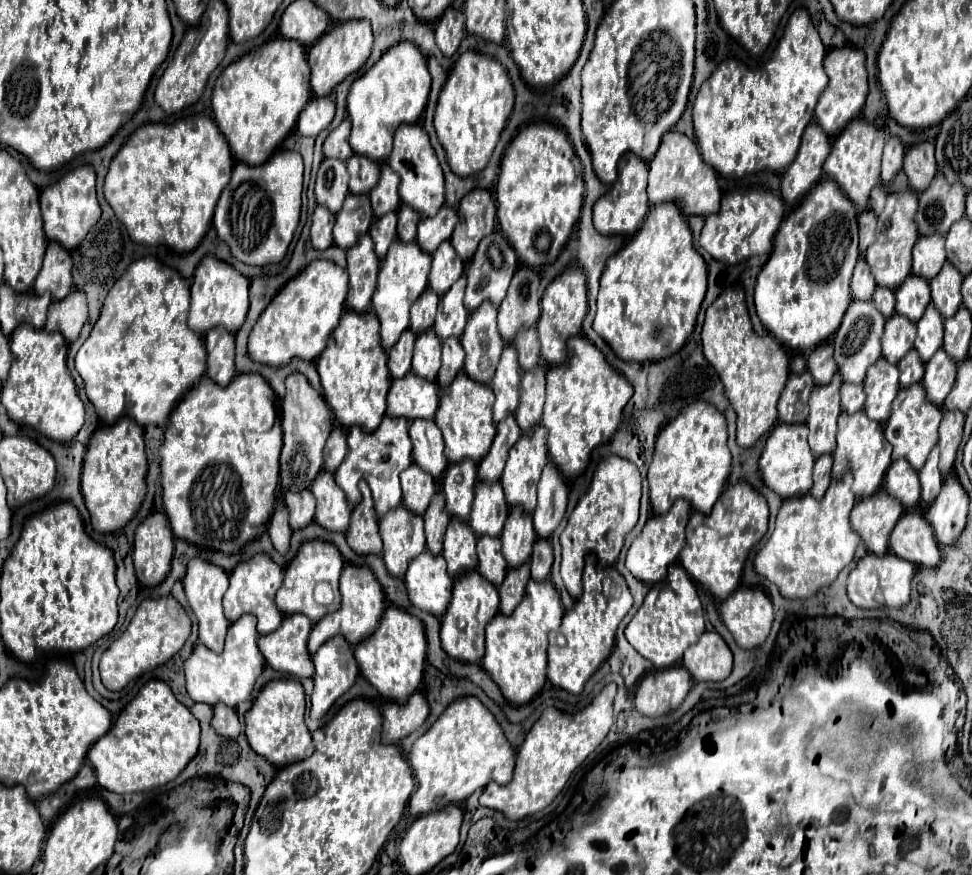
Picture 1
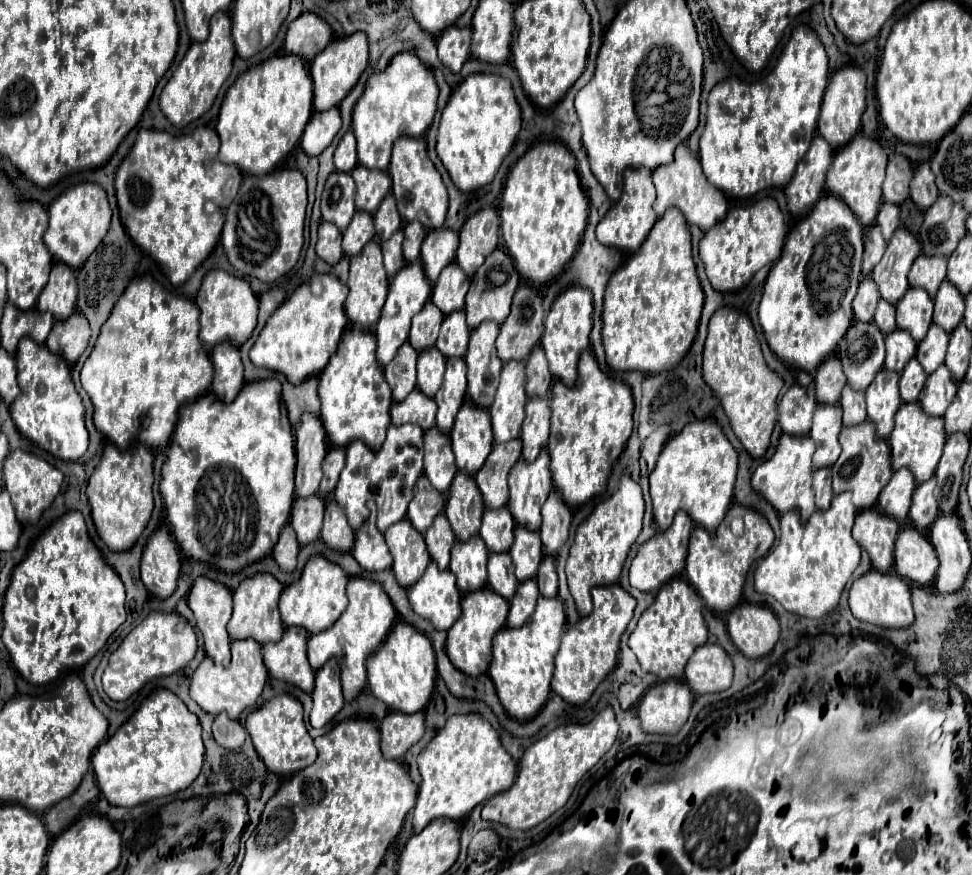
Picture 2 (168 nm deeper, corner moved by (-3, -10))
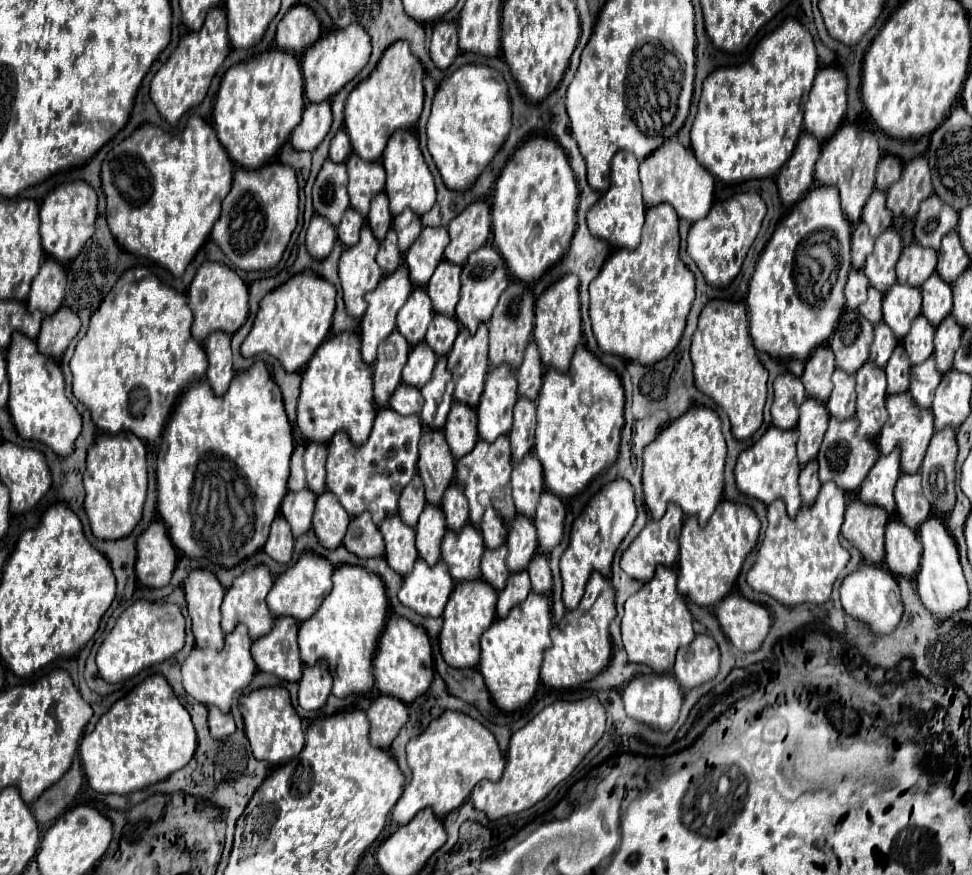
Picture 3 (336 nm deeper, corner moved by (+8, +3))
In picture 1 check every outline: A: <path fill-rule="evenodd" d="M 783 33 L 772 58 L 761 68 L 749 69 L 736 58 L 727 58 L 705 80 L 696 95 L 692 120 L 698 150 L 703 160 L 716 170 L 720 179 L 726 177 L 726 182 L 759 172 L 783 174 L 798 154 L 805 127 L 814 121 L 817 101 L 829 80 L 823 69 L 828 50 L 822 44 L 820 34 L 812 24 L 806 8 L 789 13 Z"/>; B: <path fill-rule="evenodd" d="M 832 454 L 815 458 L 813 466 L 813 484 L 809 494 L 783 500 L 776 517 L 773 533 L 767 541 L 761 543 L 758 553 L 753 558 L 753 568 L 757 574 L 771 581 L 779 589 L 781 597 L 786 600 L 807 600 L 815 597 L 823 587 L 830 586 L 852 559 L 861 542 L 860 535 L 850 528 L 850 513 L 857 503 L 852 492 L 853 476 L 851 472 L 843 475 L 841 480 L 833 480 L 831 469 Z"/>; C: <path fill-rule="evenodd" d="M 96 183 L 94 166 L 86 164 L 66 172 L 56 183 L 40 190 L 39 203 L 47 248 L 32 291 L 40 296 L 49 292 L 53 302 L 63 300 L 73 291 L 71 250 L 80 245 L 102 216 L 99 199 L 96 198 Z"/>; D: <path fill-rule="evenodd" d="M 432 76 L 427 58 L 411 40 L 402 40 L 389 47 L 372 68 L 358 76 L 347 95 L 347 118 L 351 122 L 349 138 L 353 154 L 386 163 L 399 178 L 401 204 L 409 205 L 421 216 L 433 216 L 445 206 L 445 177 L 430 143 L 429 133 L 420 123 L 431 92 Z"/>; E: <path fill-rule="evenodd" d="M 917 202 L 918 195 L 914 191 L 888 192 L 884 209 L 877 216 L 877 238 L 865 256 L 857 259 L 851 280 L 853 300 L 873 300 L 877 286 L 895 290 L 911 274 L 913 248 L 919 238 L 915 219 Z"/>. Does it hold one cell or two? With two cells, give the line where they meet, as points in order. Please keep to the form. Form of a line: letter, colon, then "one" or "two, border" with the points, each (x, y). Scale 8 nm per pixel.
A: one
B: two, border (833, 480), (825, 490), (822, 498), (817, 499), (809, 494)
C: two, border (47, 242), (49, 240), (58, 241), (70, 252)
D: two, border (419, 123), (402, 123), (394, 131), (392, 148), (386, 162)
E: two, border (864, 257), (870, 271), (877, 285)

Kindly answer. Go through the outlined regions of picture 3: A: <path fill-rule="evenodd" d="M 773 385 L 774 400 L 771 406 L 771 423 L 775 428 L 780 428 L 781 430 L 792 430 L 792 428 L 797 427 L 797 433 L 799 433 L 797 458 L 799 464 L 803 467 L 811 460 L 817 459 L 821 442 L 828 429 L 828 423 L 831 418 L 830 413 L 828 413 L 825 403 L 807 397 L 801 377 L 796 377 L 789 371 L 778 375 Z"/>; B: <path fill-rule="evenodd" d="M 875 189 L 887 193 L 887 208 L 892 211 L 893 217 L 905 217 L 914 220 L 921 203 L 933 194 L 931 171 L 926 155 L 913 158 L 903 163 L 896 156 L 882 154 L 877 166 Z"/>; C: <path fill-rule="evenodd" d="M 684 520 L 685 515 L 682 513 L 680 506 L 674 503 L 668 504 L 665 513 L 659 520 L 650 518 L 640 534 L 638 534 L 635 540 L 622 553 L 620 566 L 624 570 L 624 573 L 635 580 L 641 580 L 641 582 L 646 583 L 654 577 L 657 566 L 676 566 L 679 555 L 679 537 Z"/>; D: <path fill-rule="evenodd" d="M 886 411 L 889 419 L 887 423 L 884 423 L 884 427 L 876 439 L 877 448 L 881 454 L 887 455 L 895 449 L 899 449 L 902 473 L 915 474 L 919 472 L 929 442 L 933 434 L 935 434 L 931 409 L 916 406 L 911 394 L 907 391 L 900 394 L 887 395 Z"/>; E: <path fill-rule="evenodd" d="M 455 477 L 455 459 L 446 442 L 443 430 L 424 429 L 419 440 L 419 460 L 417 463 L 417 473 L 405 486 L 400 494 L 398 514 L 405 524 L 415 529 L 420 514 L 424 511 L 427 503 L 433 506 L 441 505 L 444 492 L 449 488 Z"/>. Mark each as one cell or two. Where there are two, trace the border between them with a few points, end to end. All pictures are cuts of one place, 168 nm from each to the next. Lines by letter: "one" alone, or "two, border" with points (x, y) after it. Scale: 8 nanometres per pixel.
A: two, border (806, 396), (798, 408), (797, 426)
B: two, border (903, 163), (899, 176), (887, 188), (887, 192)
C: one
D: one
E: two, border (417, 472), (423, 484), (424, 497), (427, 502)

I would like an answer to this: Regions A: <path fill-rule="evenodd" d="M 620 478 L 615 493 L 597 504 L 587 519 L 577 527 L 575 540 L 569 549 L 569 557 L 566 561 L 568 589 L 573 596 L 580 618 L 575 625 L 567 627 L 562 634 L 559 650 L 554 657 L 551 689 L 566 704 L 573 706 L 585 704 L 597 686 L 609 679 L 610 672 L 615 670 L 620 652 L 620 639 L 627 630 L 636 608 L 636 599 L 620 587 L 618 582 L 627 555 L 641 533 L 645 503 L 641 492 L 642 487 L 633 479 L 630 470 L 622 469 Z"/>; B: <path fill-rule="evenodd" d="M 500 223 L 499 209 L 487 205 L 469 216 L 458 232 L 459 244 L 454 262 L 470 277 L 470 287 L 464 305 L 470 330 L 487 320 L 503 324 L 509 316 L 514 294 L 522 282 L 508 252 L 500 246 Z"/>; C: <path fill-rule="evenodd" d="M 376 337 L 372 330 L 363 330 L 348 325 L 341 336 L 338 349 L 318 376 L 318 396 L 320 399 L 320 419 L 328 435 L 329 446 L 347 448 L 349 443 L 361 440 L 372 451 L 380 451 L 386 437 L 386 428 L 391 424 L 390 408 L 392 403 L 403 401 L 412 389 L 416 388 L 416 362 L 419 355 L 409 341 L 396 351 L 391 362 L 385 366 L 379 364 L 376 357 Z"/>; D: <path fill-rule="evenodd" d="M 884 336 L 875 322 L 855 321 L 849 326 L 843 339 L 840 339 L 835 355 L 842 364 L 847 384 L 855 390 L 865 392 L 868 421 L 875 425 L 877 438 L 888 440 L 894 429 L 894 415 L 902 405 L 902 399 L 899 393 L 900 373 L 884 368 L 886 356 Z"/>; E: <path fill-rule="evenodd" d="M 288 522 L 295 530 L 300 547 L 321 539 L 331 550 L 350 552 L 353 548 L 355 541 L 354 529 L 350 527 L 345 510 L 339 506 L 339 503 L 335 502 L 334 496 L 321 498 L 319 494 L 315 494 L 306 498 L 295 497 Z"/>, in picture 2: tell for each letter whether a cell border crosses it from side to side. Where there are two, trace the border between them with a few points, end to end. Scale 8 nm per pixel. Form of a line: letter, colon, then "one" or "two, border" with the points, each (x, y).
A: two, border (617, 583), (613, 582), (611, 584), (595, 586), (590, 593), (592, 609), (580, 618)
B: two, border (499, 245), (484, 259), (471, 278)
C: two, border (384, 366), (383, 378), (388, 384), (391, 398), (394, 401)
D: two, border (884, 368), (881, 368), (874, 375), (865, 391)
E: two, border (324, 498), (323, 518), (319, 531), (320, 538)

